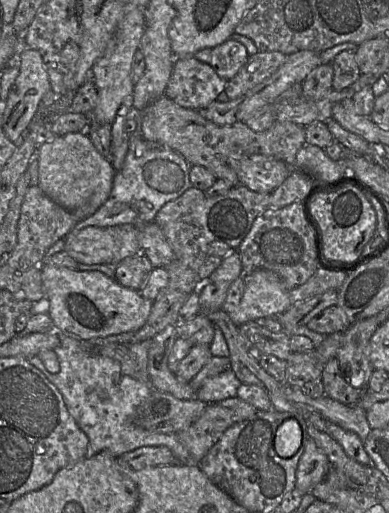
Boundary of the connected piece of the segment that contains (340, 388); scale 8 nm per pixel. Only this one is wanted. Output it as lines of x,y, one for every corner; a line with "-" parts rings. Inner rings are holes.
337,357
330,359
324,366
321,380
324,385
325,396
346,405
357,405
368,387
358,389
348,384
341,375

